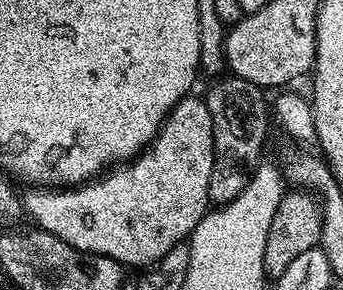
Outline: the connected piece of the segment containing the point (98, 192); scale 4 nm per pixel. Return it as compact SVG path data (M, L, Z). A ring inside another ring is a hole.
M195 94L188 95L179 101L177 107L163 121L163 126L150 144L144 147L138 156L112 167L106 174L100 175L94 182L80 184L69 188L44 188L42 186L32 187L27 193L22 193L21 199L28 217L35 219L34 223L42 228L44 232L53 234L57 238L61 238L61 242L69 242L69 246L73 246L82 252L92 252L98 256L105 258L113 258L117 263L130 266L130 264L139 264L135 266L150 266L156 263L162 256L169 254L169 250L173 250L173 246L184 243L190 237L197 225L201 222L201 218L206 216L209 211L209 174L213 174L213 122L211 115L207 109L206 99L195 97Z

